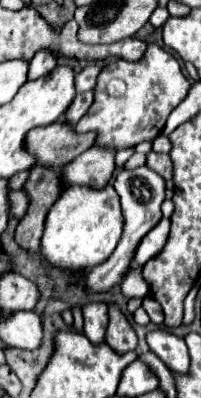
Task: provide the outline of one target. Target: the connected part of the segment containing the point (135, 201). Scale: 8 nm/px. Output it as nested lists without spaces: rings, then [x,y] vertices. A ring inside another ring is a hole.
[[[144,165],[138,169],[132,169],[132,171],[122,169],[120,175],[114,179],[114,189],[120,195],[120,203],[122,203],[124,231],[122,231],[120,243],[118,243],[116,251],[112,253],[112,257],[108,257],[108,261],[104,261],[104,265],[98,265],[96,269],[92,269],[88,273],[88,289],[90,291],[108,291],[112,285],[116,285],[120,281],[120,277],[124,275],[124,271],[130,267],[132,257],[136,255],[136,249],[138,249],[140,241],[144,239],[144,235],[162,219],[160,205],[164,201],[166,185],[160,175],[152,173]]]

